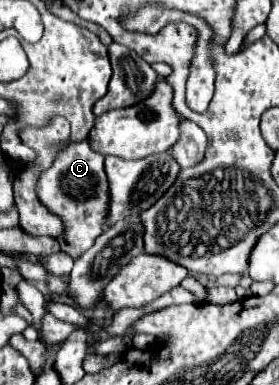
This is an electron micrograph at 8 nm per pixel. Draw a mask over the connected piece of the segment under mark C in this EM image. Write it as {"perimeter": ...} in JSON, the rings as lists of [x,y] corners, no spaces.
{"perimeter":[[[89,139],[71,143],[57,159],[55,165],[41,173],[37,183],[37,195],[41,203],[65,221],[65,233],[57,239],[61,251],[69,253],[73,259],[85,253],[95,239],[107,229],[107,175],[103,169],[103,155],[95,153]]]}

